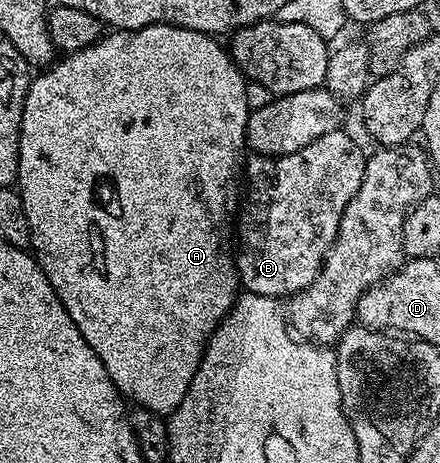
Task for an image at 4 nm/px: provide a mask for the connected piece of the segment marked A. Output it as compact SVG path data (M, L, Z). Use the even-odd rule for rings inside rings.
M149 25L107 32L104 39L90 48L63 56L62 62L59 60L43 68L39 72L42 74L34 77L24 99L24 111L20 119L16 188L24 203L24 215L28 215L32 256L52 283L52 291L56 291L60 303L64 303L80 335L84 335L92 351L96 351L100 363L104 363L118 392L123 398L131 402L134 400L135 406L161 415L169 415L176 407L180 407L200 367L210 334L229 313L240 292L232 241L226 238L226 228L229 225L231 228L232 214L240 201L238 181L240 185L244 173L242 149L247 148L246 124L252 104L246 98L247 78L243 77L237 63L230 58L227 46L218 41L221 40L217 36L179 25Z

